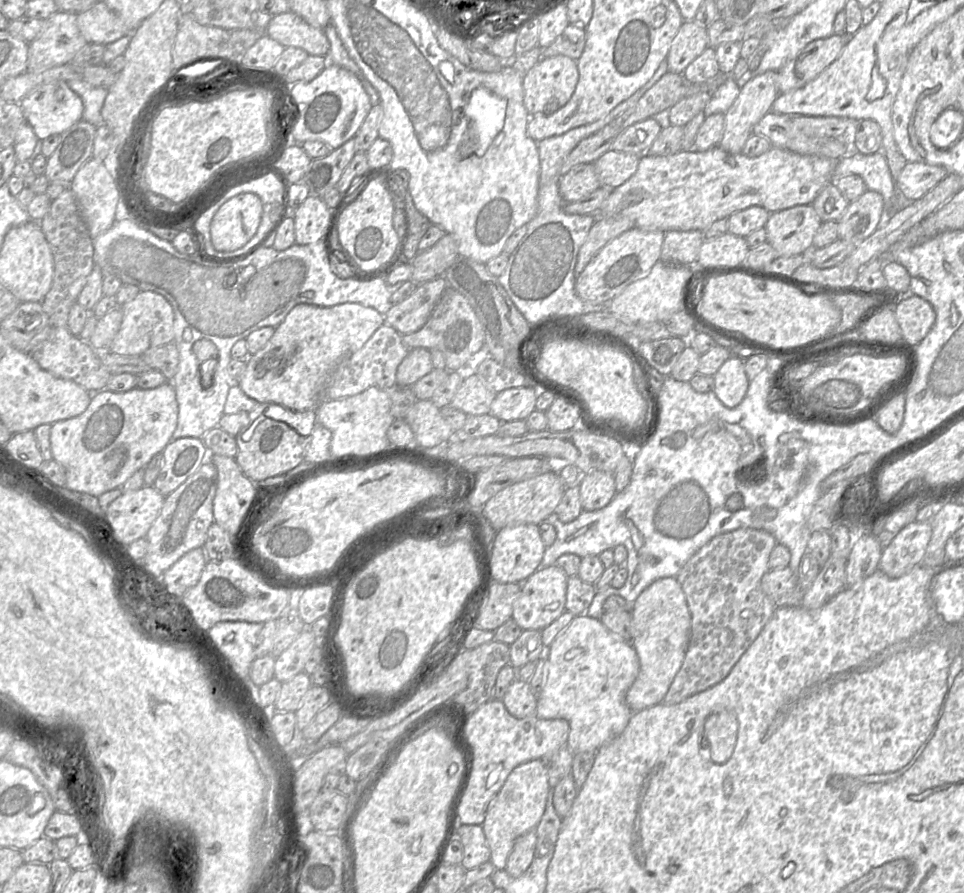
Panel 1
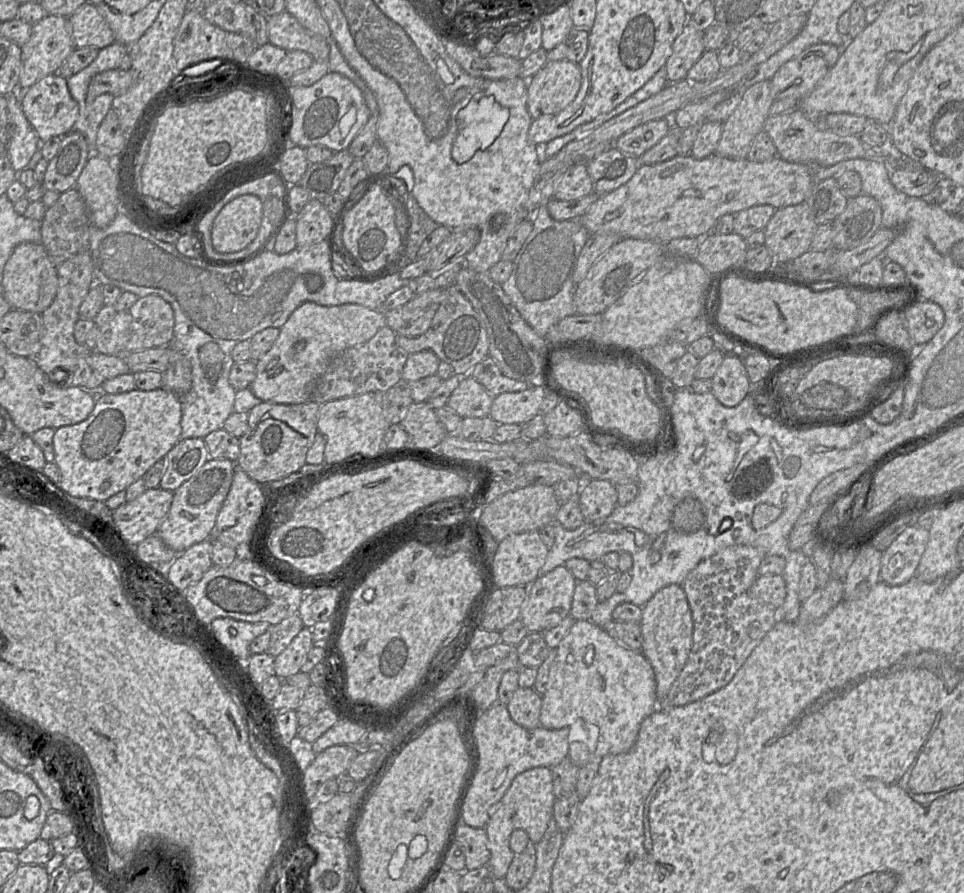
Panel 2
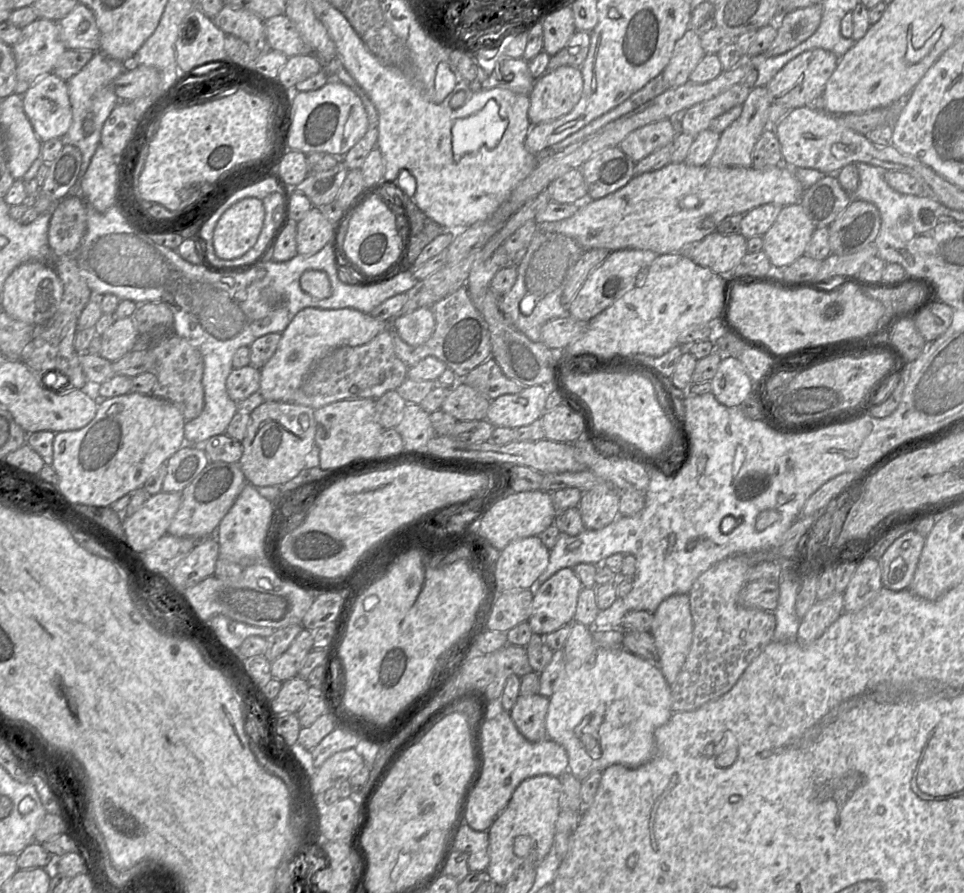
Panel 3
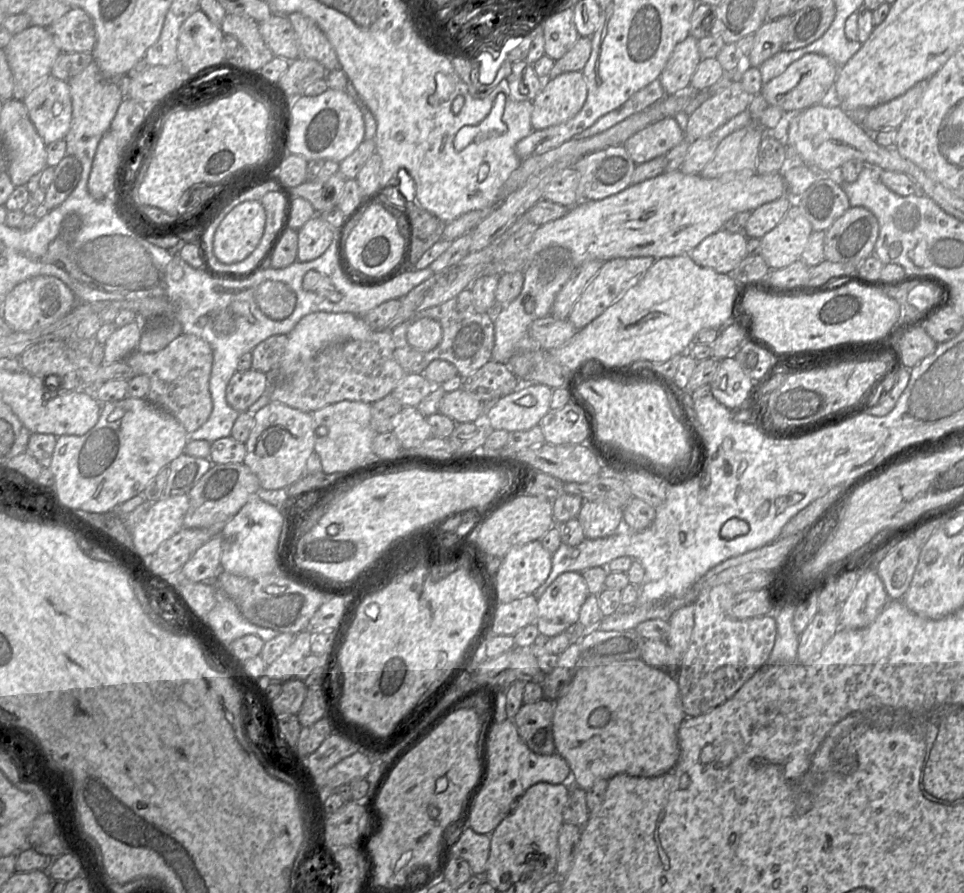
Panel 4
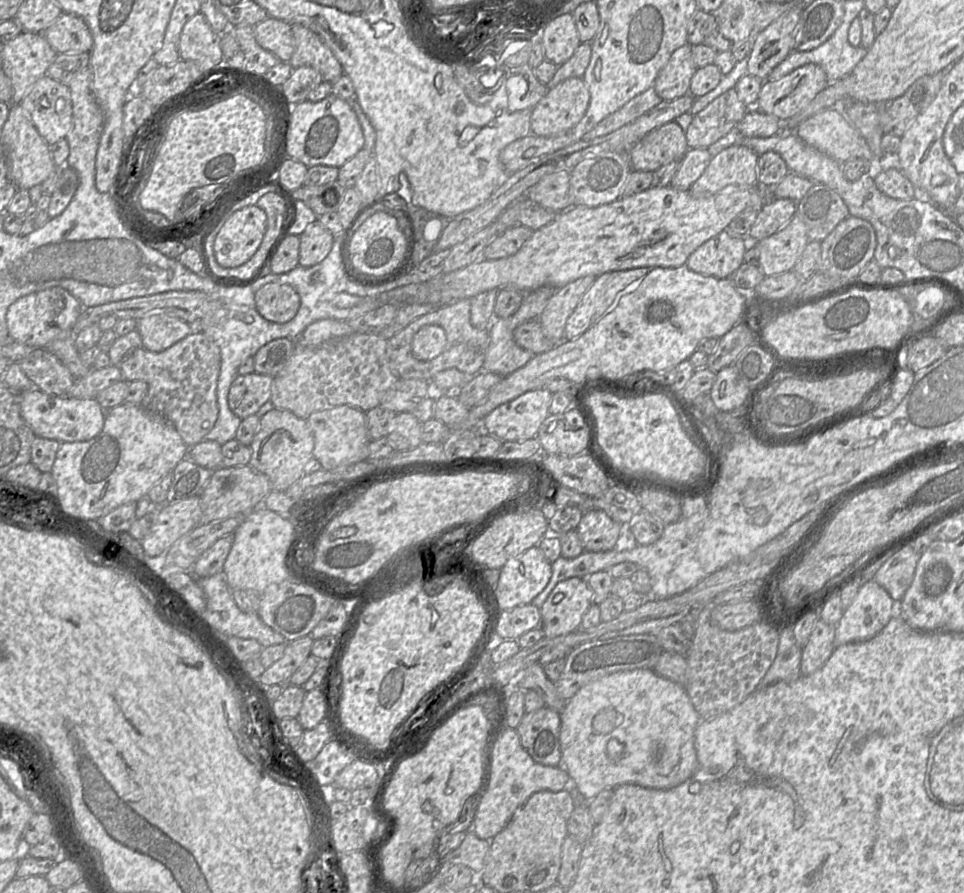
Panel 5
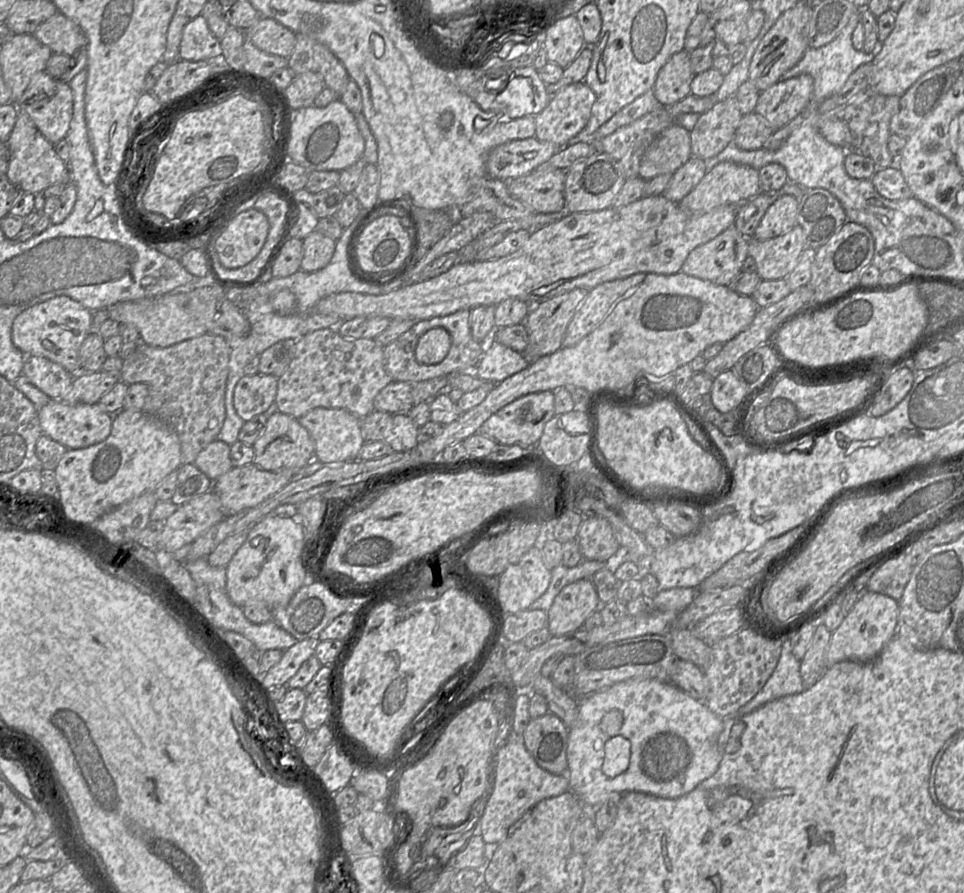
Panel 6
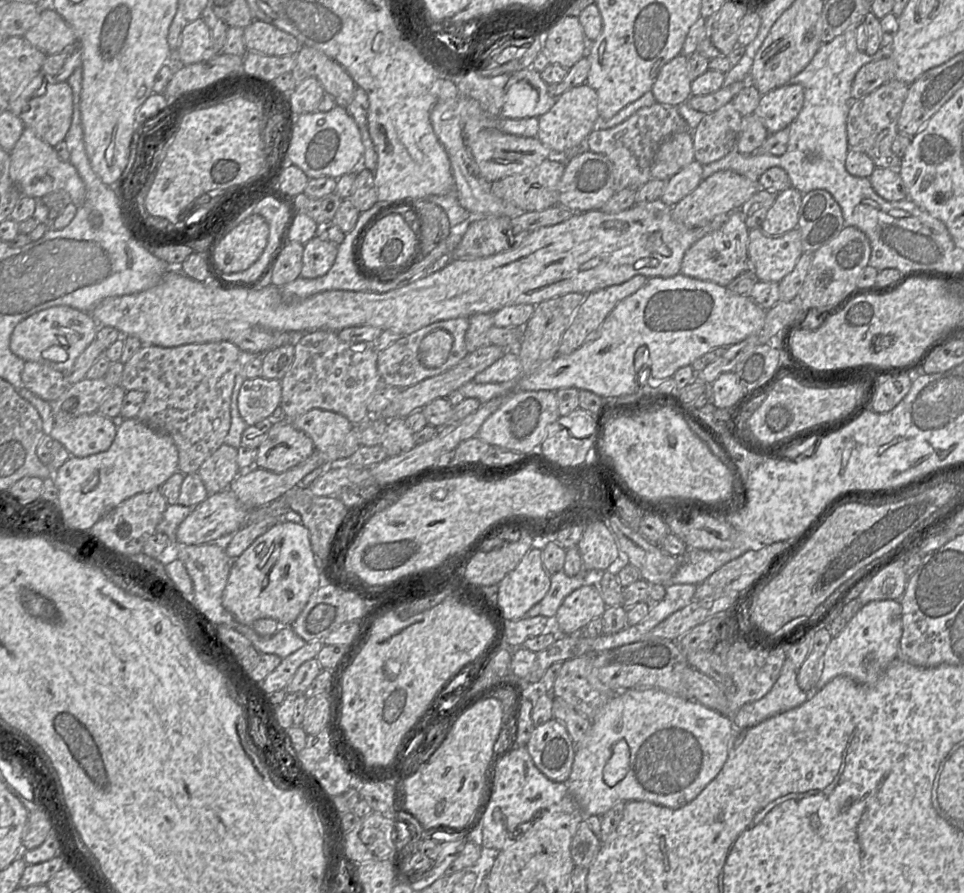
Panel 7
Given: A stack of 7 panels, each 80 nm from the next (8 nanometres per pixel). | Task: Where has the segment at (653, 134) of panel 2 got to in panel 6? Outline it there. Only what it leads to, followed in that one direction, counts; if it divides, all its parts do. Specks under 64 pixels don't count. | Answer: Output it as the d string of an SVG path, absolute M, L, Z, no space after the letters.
M674 122L645 151L640 162L639 177L648 181L662 174L674 174L691 156L690 132Z

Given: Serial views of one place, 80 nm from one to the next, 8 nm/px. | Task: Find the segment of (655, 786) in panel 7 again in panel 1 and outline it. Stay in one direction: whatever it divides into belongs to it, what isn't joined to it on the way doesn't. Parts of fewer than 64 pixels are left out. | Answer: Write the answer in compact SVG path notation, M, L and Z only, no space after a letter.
M586 613L573 618L546 649L547 673L537 699L536 716L540 719L565 719L569 722L567 746L573 755L597 752L620 735L628 725L633 712L626 703L626 694L638 676L638 655L631 645L609 631L600 619Z

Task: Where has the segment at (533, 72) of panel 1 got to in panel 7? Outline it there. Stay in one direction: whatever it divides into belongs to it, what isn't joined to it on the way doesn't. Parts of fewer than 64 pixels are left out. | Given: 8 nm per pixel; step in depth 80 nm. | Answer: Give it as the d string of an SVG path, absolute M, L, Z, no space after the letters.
M586 83L571 88L556 97L556 102L545 114L538 117L539 129L537 138L547 146L553 154L576 150L584 146L585 140L598 126L598 95Z

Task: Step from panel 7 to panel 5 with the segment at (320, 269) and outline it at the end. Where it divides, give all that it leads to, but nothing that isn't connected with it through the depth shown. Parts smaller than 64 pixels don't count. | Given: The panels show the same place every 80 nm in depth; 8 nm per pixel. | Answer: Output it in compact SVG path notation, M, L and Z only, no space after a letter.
M319 221L309 223L300 237L299 265L310 267L322 262L331 251L335 235Z

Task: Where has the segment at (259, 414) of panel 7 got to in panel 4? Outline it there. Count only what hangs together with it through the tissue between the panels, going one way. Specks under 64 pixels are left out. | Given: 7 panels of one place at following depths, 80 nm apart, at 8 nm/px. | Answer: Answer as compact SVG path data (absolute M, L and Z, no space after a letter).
M253 369L236 371L227 385L226 400L238 412L247 412L268 391L269 377L265 373Z

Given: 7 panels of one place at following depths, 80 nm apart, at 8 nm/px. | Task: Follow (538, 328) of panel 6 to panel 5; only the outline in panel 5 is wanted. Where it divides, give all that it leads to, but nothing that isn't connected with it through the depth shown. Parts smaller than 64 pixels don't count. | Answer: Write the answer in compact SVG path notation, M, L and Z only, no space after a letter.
M588 275L568 283L556 290L541 315L537 318L545 336L553 343L564 340L567 320L584 293L593 284L596 277Z

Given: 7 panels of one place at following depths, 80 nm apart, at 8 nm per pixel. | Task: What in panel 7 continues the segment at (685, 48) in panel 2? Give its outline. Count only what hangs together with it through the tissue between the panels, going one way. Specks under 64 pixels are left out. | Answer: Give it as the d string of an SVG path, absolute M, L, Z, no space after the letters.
M679 54L661 68L651 92L657 103L677 107L692 96L691 82L688 56Z

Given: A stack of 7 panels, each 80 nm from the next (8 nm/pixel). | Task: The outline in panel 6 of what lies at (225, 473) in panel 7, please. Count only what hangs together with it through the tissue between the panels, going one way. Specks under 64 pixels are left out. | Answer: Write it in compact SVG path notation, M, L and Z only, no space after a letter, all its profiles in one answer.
M215 440L197 456L195 466L213 482L233 467L230 458L230 445Z

